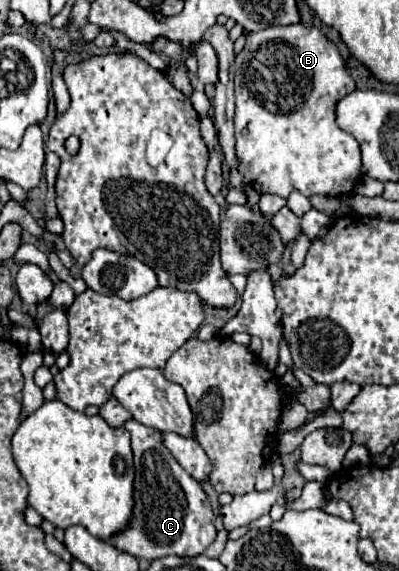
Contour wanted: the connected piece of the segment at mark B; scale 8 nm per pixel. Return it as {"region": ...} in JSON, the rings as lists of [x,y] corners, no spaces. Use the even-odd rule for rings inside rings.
{"region":[[[298,23],[298,25],[268,27],[268,29],[258,31],[258,33],[248,33],[244,49],[236,55],[236,117],[234,117],[234,123],[236,123],[236,153],[238,153],[238,159],[240,159],[240,173],[244,175],[244,181],[250,187],[254,187],[260,195],[274,193],[274,195],[280,195],[284,199],[292,191],[300,191],[306,197],[312,197],[312,195],[348,197],[356,189],[356,183],[360,183],[362,157],[360,157],[358,141],[350,133],[344,133],[336,125],[336,105],[338,105],[340,97],[346,97],[352,91],[356,91],[356,83],[350,77],[350,73],[346,71],[346,63],[344,63],[344,59],[338,51],[338,47],[332,41],[328,41],[328,37],[318,27],[306,27],[306,25]]]}

